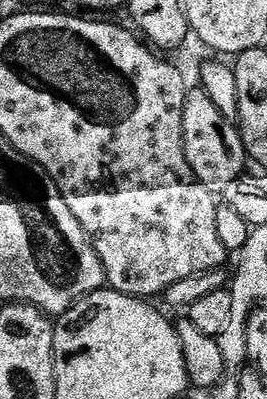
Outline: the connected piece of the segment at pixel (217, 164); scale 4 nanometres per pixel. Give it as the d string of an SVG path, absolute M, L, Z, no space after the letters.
M200 88L194 89L185 99L181 117L181 143L185 149L187 164L198 182L211 192L223 192L231 180L246 173L247 155L241 139L240 129L232 121L224 118L208 96Z

